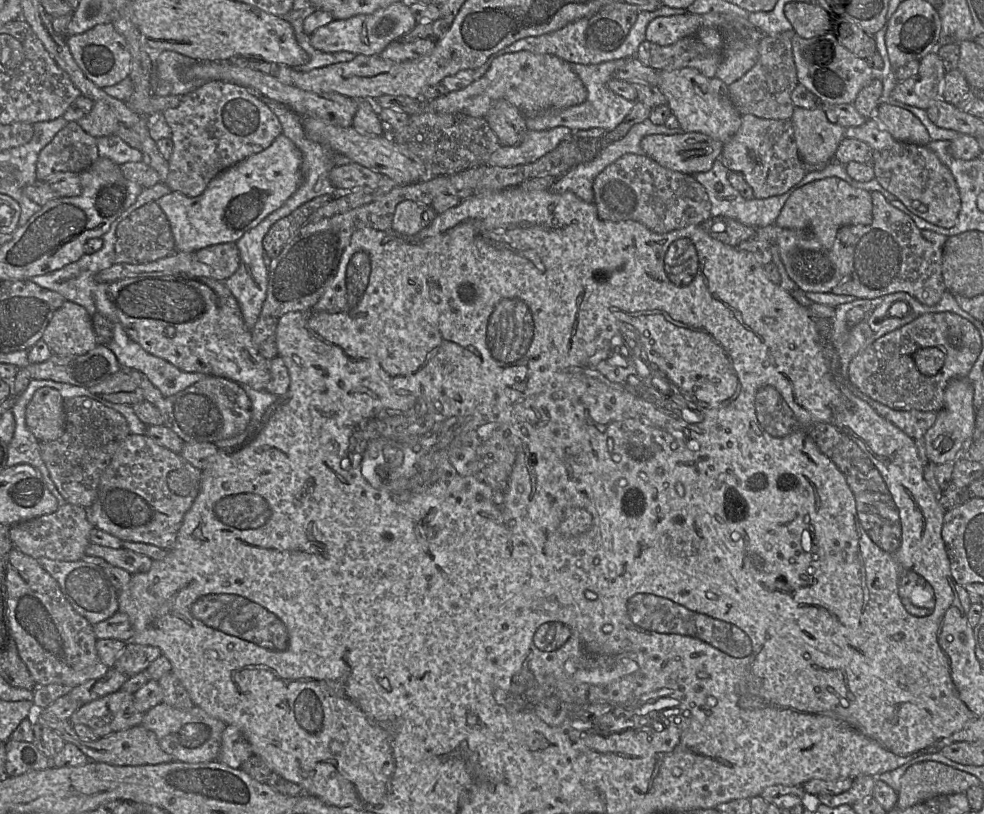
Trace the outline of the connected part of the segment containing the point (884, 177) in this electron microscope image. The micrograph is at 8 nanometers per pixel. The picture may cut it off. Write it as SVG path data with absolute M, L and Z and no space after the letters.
M896 141L890 148L876 151L873 169L878 183L911 212L942 228L956 225L961 210L958 186L949 168L928 146Z

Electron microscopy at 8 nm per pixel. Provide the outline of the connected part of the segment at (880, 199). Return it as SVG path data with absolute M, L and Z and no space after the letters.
M878 191L870 193L873 206L871 224L843 226L838 230L830 249L825 248L811 231L781 228L775 223L757 228L753 238L777 245L788 276L803 292L851 295L857 299L874 299L896 292L906 292L926 306L936 305L947 290L942 276L943 249L926 240L913 220L892 206L883 194Z

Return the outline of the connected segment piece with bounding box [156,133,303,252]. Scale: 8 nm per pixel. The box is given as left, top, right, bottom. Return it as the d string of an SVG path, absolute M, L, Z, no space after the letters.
M283 133L265 150L253 154L218 174L197 197L171 191L156 202L168 218L174 236L175 249L196 252L215 244L237 242L246 231L257 226L268 215L279 209L298 189L302 182L302 152Z

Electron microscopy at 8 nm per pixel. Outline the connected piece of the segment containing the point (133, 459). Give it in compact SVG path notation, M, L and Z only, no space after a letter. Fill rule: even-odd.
M130 433L117 448L108 467L103 472L98 486L98 497L94 504L86 509L87 518L95 528L112 534L122 541L147 543L169 551L176 543L186 512L199 494L201 474L202 470L194 467L179 453L158 445L146 435ZM178 469L186 470L191 477L192 491L187 496L177 495L168 487L168 474Z

